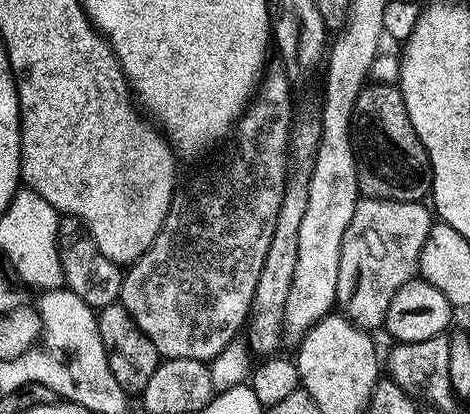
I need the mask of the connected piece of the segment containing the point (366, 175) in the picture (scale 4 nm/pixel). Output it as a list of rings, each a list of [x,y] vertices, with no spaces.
[[[374,81],[363,87],[352,109],[350,140],[354,146],[354,156],[358,159],[356,161],[358,190],[365,198],[416,203],[425,200],[431,194],[434,171],[430,168],[430,158],[420,137],[416,137],[416,129],[412,129],[412,121],[404,105],[404,97],[397,86]]]

